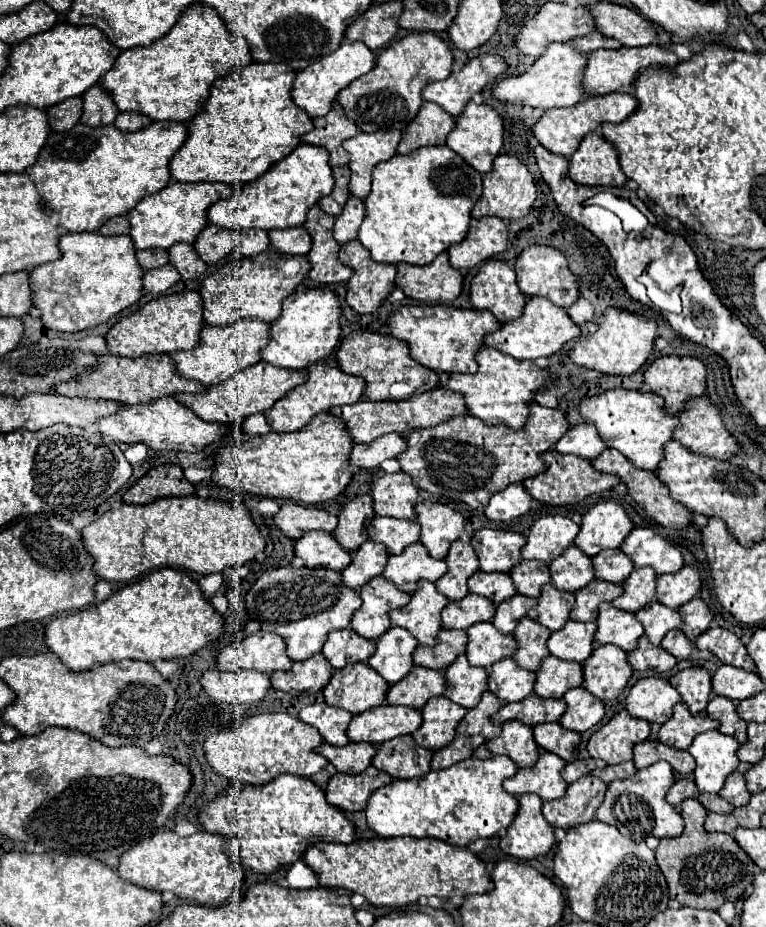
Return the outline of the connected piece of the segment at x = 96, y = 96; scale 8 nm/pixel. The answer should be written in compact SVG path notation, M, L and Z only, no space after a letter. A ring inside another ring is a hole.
M100 85L90 87L82 95L82 99L84 99L84 113L80 117L82 125L106 127L106 125L114 123L114 119L118 115L118 109L116 109L112 97L108 93L104 93Z

